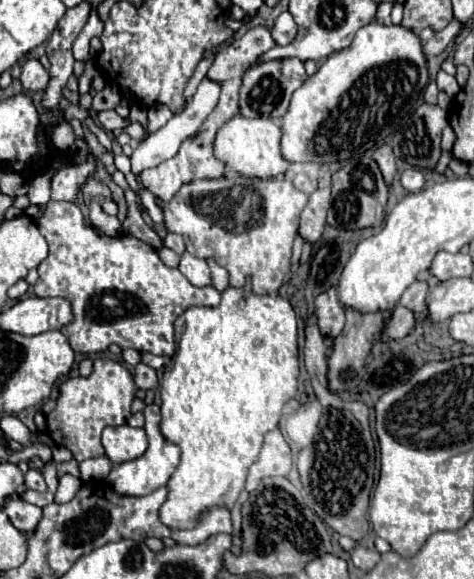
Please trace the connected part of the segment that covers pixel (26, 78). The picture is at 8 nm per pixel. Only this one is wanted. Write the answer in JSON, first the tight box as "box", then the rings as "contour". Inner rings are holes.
{"box":[19,59,49,93],"contour":[[[27,59],[21,67],[19,79],[21,79],[23,91],[35,93],[35,91],[43,91],[47,87],[49,73],[47,73],[47,69],[43,69],[43,65],[37,59]]]}

